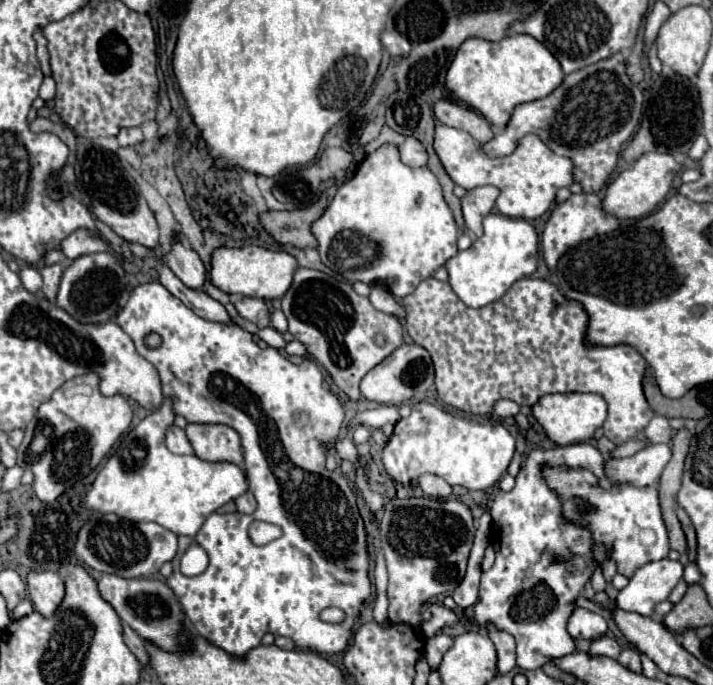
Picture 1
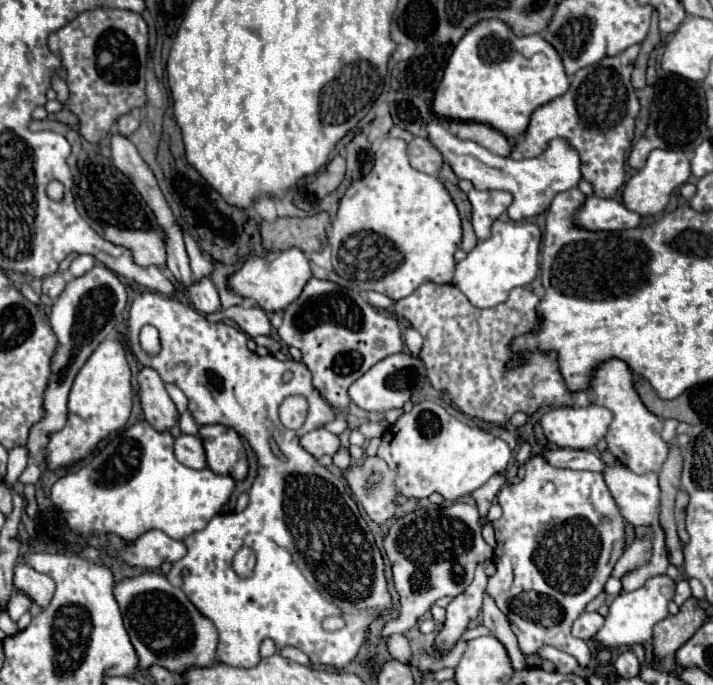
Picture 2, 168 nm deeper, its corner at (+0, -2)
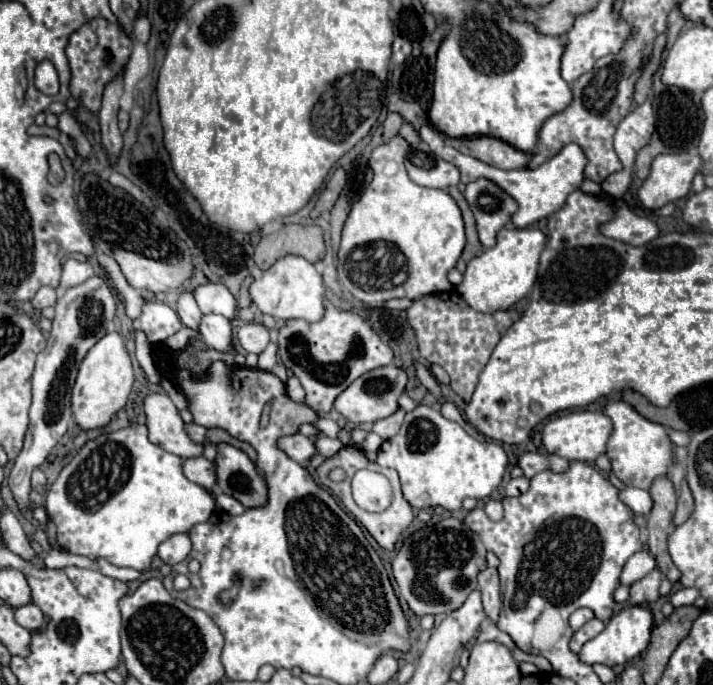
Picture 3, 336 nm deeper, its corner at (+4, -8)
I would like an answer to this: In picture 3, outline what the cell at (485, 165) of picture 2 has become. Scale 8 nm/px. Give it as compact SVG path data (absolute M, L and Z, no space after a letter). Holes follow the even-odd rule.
M423 125L423 127L419 129L419 135L421 135L421 139L431 147L431 151L433 151L437 157L441 157L441 159L445 159L445 161L449 161L449 163L453 163L453 165L459 167L459 171L461 171L461 183L471 183L471 181L475 181L475 179L479 179L479 177L485 177L485 179L495 181L503 191L507 191L507 193L519 203L519 211L513 215L513 223L515 223L517 227L527 227L527 225L531 225L531 223L535 223L535 221L539 221L539 219L549 217L551 213L559 211L559 209L565 205L569 193L577 191L577 189L581 187L583 179L585 179L587 157L585 157L585 153L583 153L583 149L581 149L579 145L575 145L575 143L565 145L553 159L545 161L545 163L539 165L537 169L503 171L503 169L491 167L491 165L487 165L487 163L483 163L483 161L477 161L477 159L473 159L473 157L467 157L467 155L459 153L457 149L445 145L441 133L439 133L433 125Z

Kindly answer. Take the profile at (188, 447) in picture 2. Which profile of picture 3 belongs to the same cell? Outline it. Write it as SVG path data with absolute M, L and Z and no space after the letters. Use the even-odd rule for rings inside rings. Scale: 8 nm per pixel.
M205 457L185 459L183 471L185 471L185 477L187 477L189 481L195 481L197 485L201 485L201 487L207 489L207 491L213 491L215 483L217 483L215 465L213 465L211 461L207 461Z

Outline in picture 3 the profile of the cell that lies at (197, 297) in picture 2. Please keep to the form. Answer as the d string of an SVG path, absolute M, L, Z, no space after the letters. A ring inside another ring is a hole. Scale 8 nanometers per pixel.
M205 315L201 321L201 327L199 327L199 333L201 333L205 345L215 351L231 353L235 349L231 323L221 315Z

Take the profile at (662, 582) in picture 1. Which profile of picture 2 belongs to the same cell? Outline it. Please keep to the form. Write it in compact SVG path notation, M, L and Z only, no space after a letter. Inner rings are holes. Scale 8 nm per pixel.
M655 575L649 577L645 585L635 591L621 591L613 599L609 613L605 617L605 625L597 631L595 641L607 649L621 649L621 647L631 647L635 643L645 643L653 635L655 623L659 623L669 615L667 605L675 595L675 585L677 583L669 575Z

